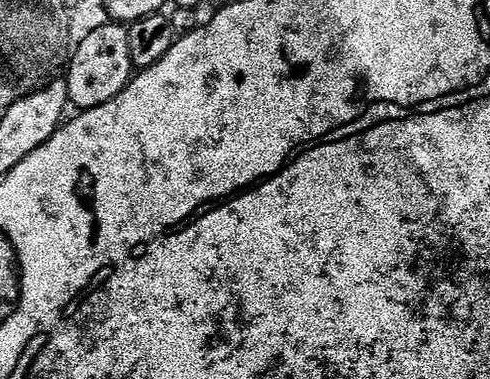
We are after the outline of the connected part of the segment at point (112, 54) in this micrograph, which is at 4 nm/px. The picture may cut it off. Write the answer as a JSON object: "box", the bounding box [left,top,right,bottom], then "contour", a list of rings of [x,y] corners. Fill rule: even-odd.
{"box":[67,22,135,110],"contour":[[[108,22],[93,28],[81,40],[81,45],[74,47],[71,59],[67,64],[67,83],[69,86],[69,102],[74,109],[84,110],[103,106],[103,102],[111,102],[115,94],[119,94],[135,75],[131,62],[131,42],[129,29],[120,22]]]}

